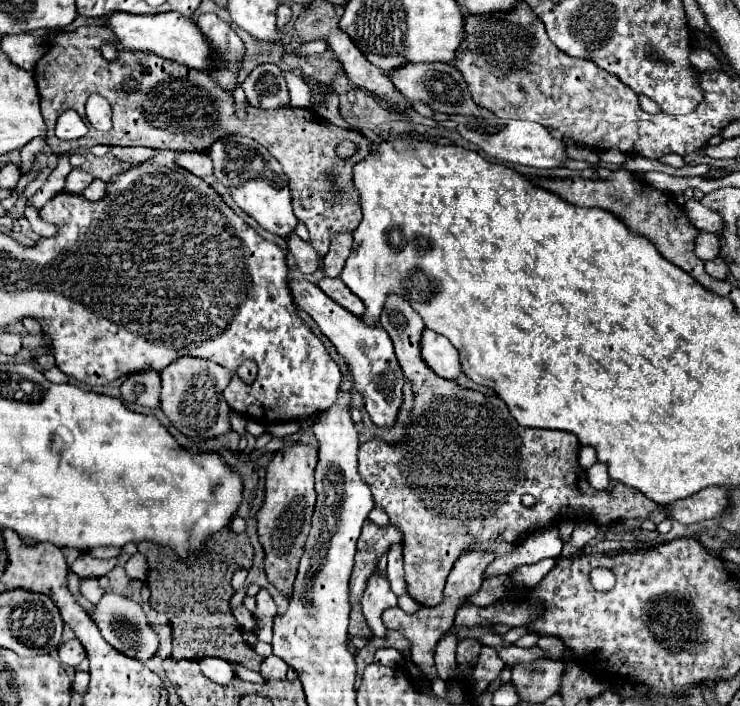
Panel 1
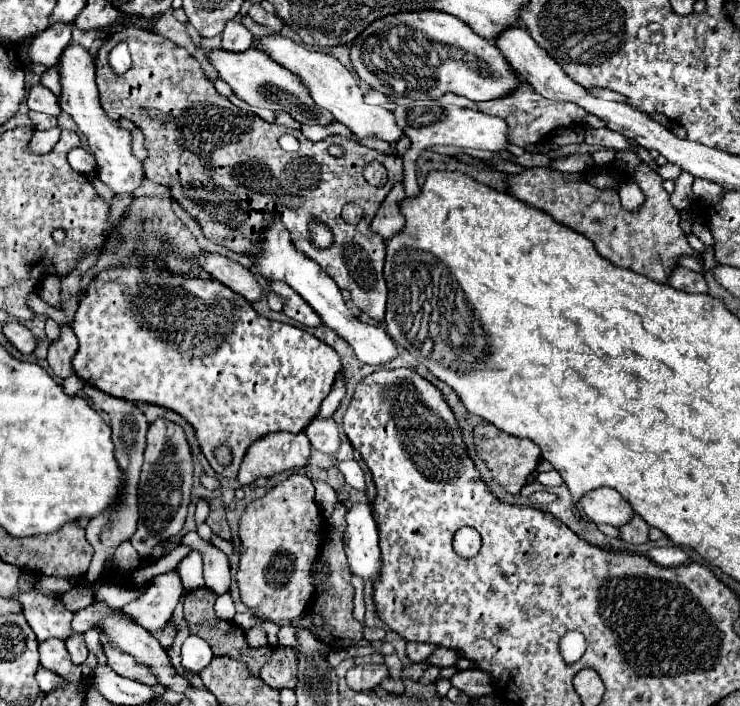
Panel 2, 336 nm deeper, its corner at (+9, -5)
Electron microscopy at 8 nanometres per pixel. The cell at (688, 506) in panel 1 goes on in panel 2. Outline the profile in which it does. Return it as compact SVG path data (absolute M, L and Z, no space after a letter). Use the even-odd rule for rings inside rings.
M611 488L591 490L579 498L579 504L585 516L595 524L623 526L633 516L631 508L627 508L627 502Z

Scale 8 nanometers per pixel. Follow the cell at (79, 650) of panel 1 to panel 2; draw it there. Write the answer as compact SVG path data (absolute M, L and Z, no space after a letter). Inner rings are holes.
M49 638L45 642L39 642L39 654L41 654L43 668L47 668L71 682L81 680L81 668L73 664L63 640Z

